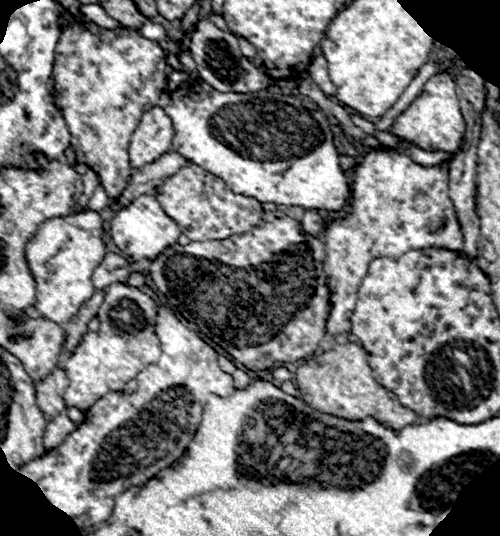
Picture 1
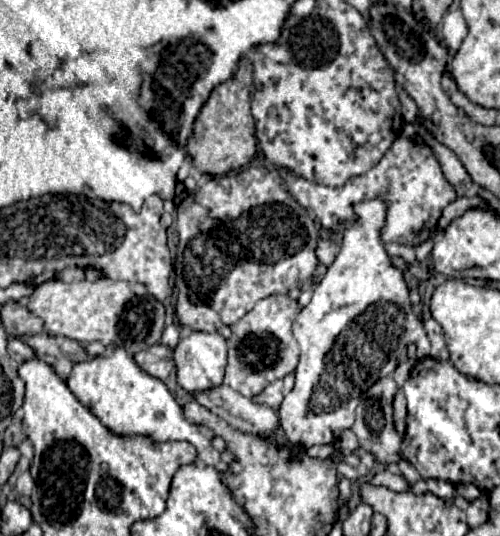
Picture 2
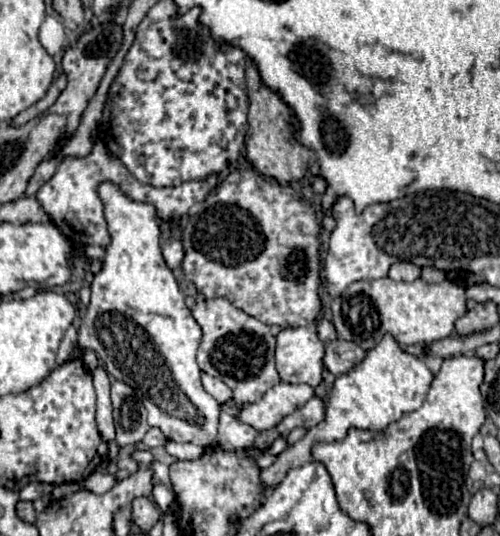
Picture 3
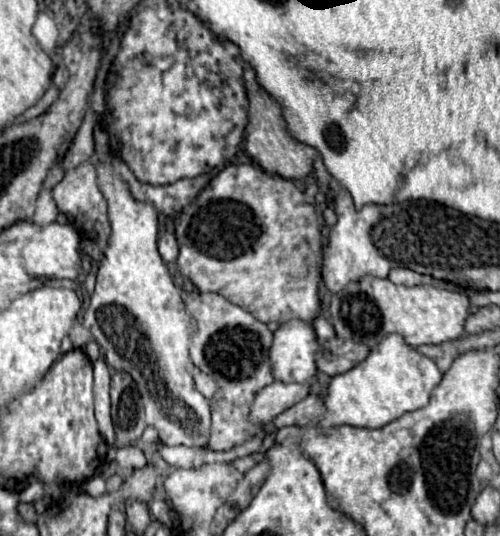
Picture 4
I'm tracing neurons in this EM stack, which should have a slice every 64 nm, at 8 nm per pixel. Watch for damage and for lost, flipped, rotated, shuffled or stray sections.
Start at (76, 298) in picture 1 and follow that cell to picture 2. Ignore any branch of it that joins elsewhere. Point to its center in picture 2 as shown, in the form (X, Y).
(128, 403)

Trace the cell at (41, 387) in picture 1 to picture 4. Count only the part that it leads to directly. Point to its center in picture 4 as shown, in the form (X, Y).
(490, 316)

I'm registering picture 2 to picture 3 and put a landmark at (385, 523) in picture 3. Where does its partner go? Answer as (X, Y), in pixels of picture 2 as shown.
(118, 527)

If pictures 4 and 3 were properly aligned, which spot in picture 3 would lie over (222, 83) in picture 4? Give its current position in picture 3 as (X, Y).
(225, 92)

